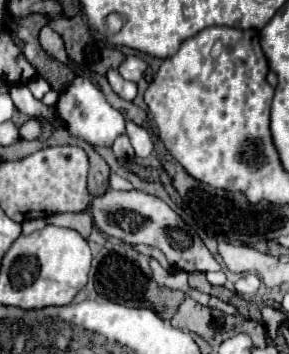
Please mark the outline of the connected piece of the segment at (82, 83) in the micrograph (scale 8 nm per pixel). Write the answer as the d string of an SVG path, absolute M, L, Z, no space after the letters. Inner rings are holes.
M75 77L73 83L67 87L67 91L63 91L59 95L57 101L57 113L59 117L65 121L67 131L75 137L85 139L91 145L103 145L103 147L111 147L113 141L125 133L125 119L123 115L113 109L109 105L109 101L105 99L105 95L101 93L101 89L97 85L93 85L89 79L85 77Z

